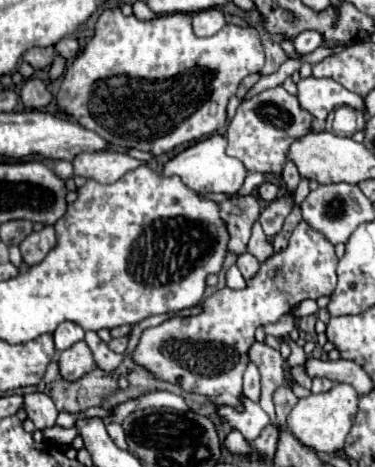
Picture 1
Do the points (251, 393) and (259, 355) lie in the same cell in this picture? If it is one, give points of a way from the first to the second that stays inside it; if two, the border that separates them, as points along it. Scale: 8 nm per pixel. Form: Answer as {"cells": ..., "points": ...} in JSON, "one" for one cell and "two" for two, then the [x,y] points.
{"cells":"two","points":[[251,362],[254,363],[256,367],[258,367],[261,373],[261,393],[258,402]]}

